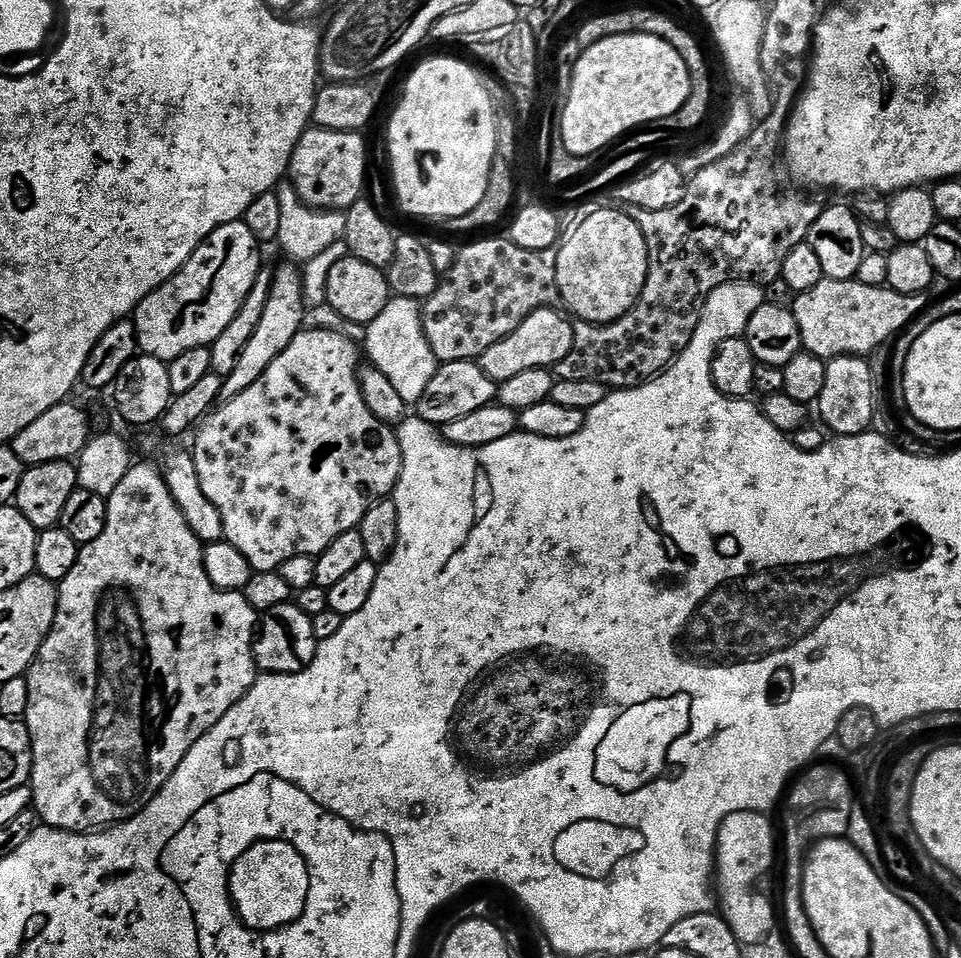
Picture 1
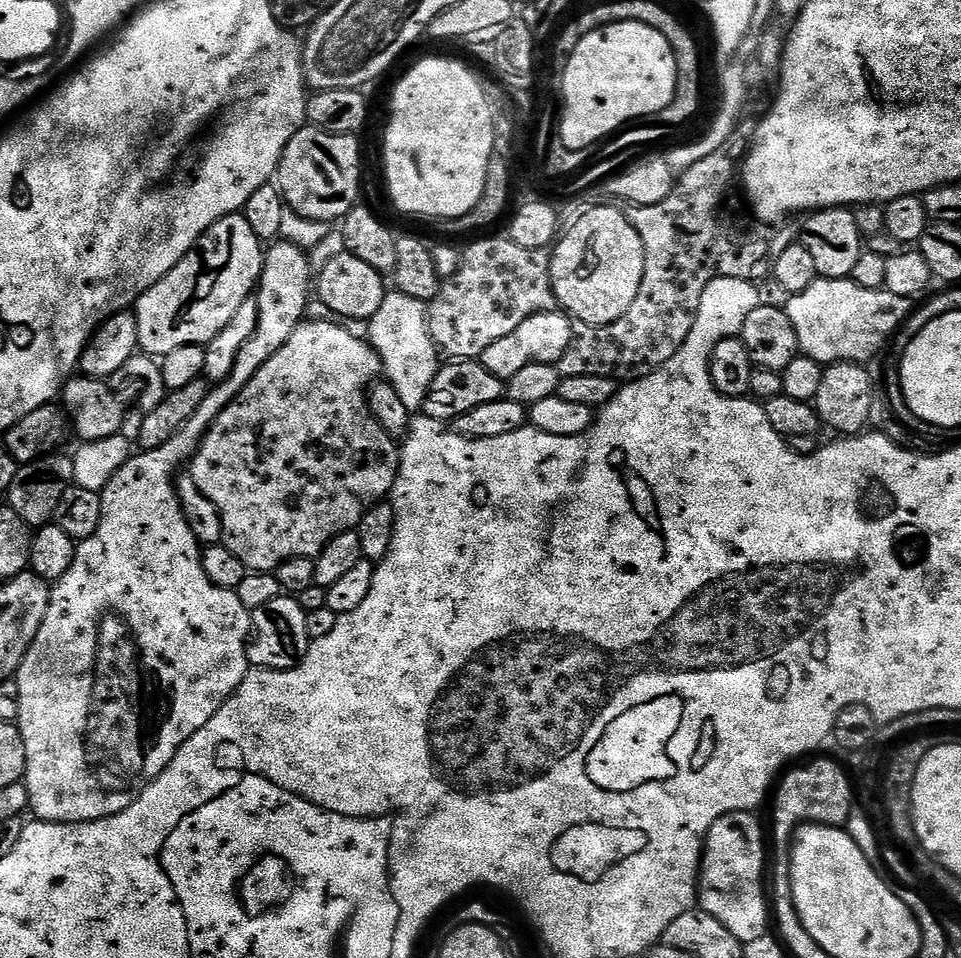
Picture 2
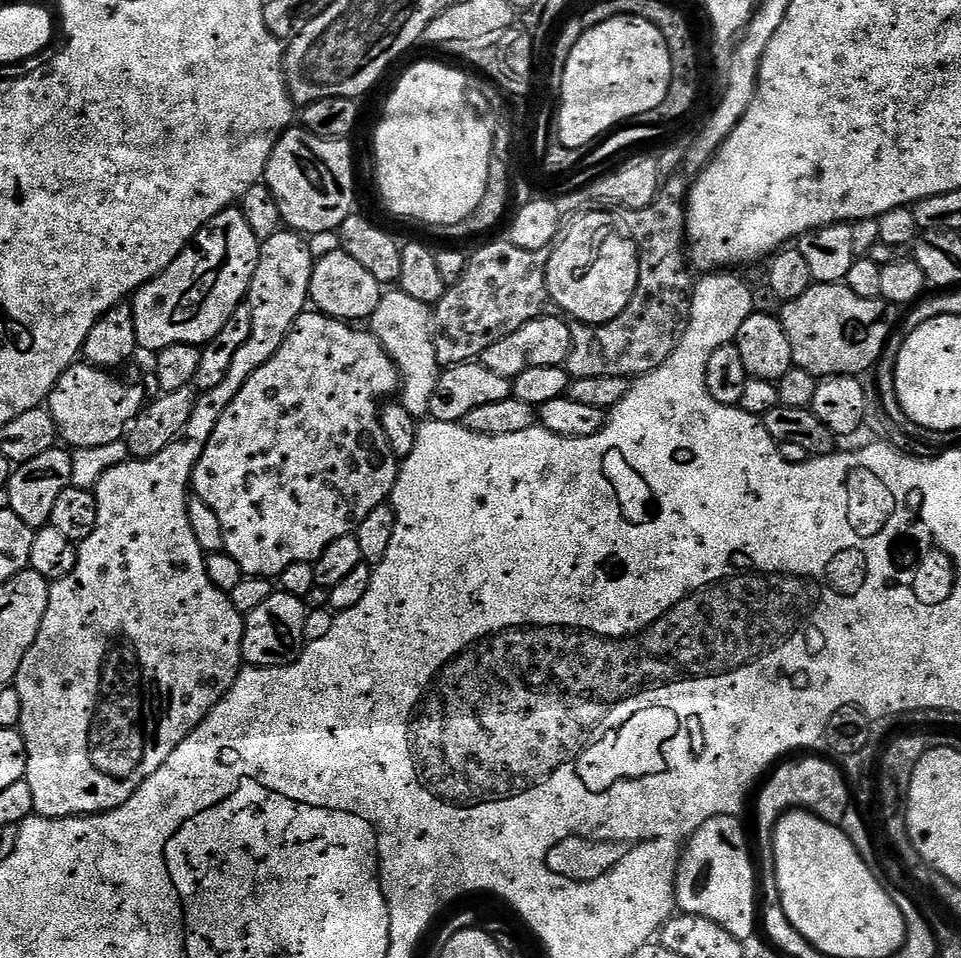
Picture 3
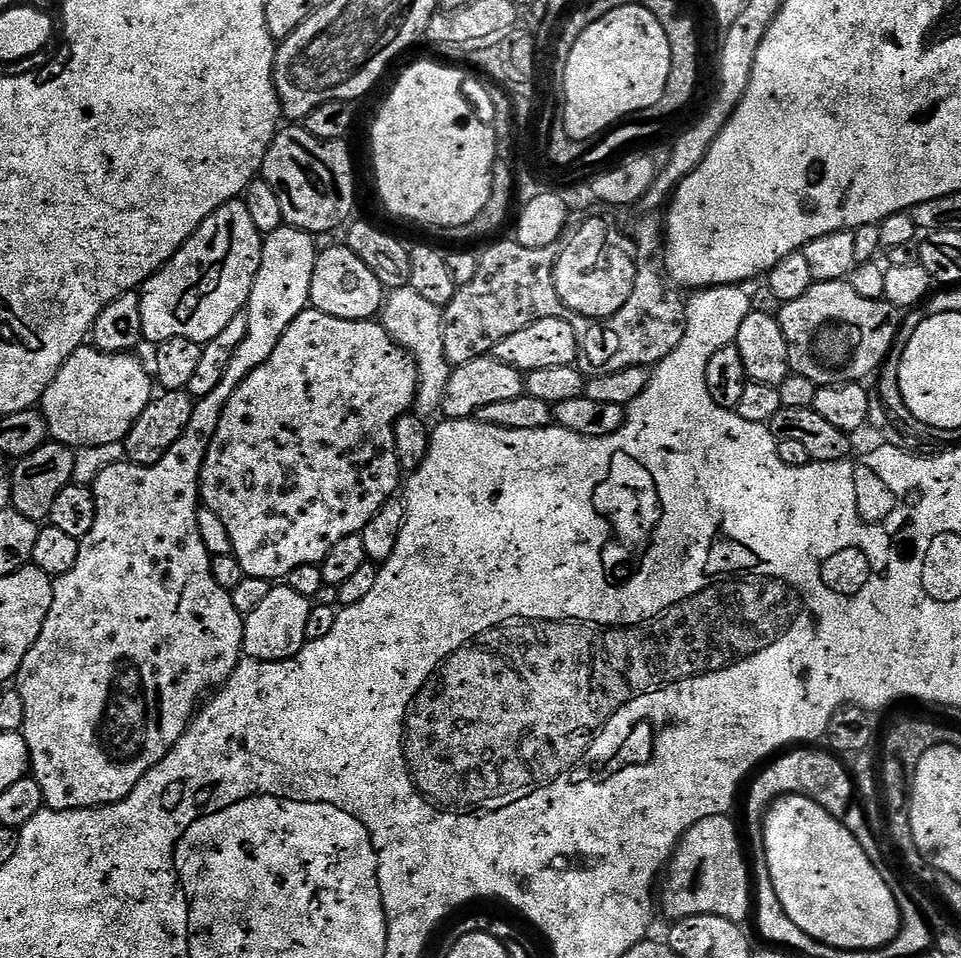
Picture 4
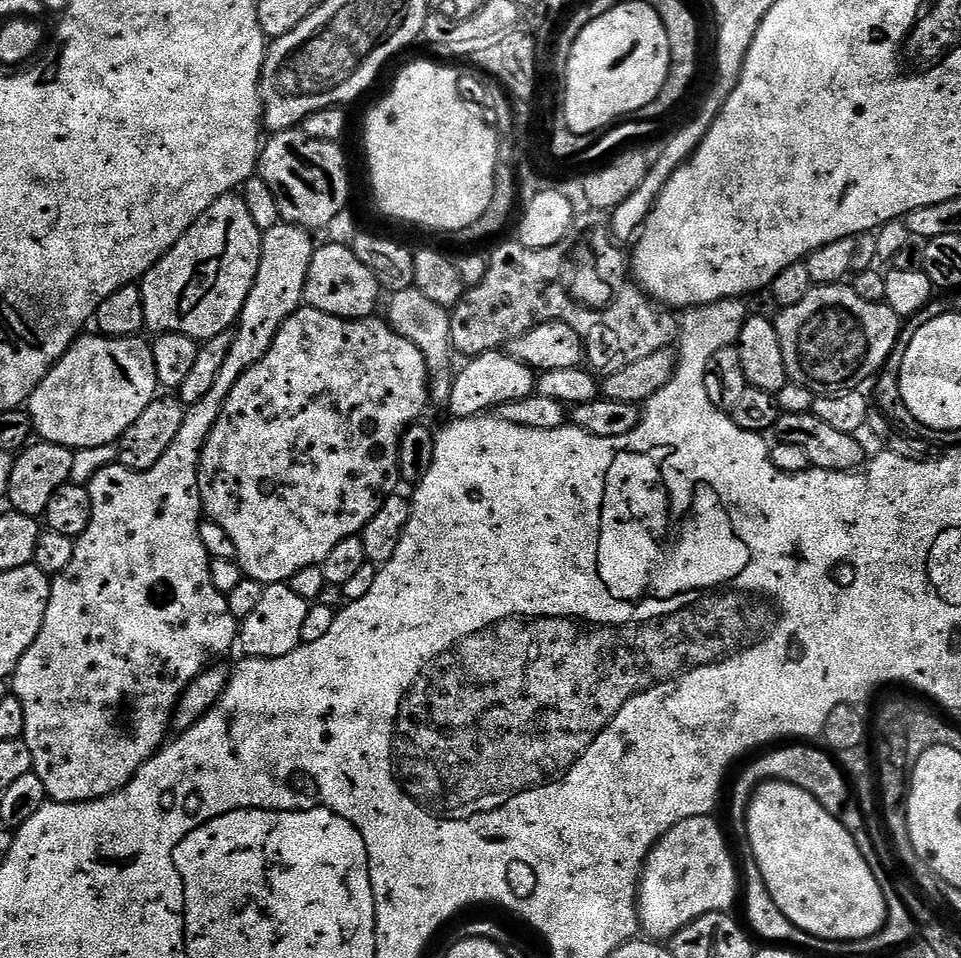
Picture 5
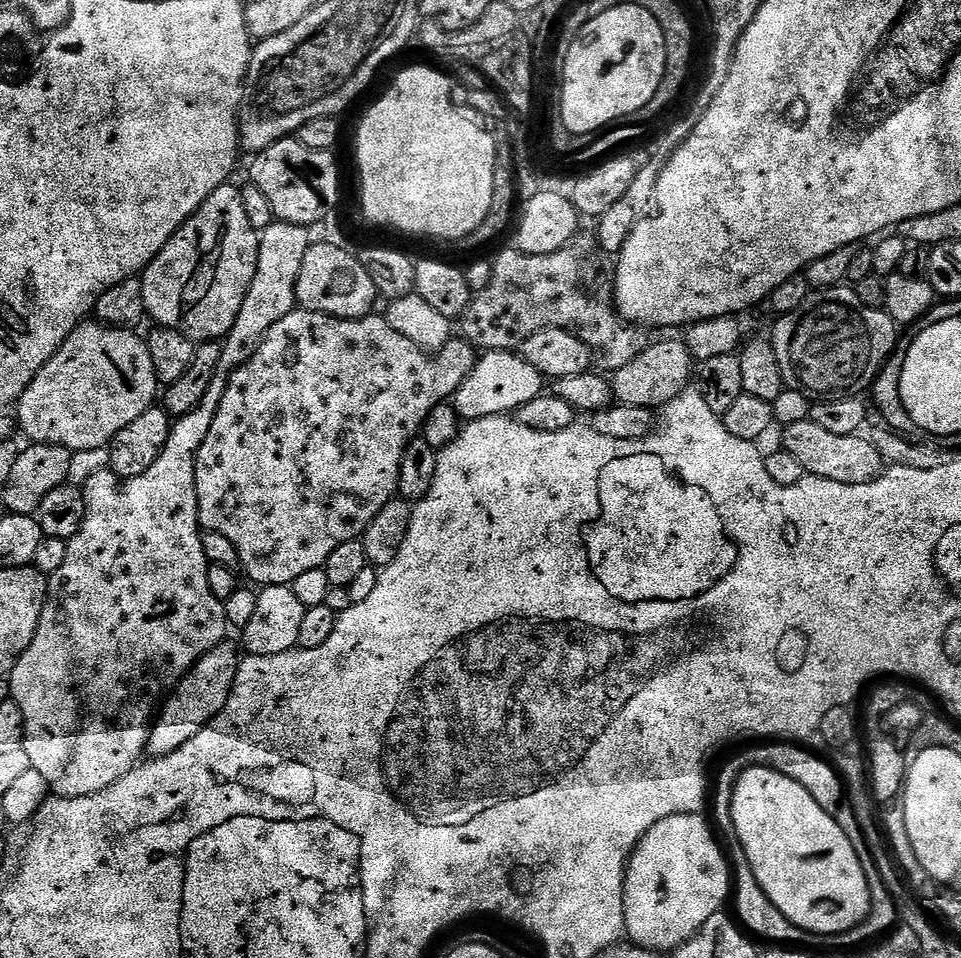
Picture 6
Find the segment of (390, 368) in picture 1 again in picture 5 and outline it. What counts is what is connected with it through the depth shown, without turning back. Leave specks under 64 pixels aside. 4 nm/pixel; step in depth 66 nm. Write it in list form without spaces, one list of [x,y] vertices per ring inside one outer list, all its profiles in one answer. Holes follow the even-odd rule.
[[[414,286],[401,292],[391,293],[389,300],[392,301],[388,304],[387,323],[391,324],[399,336],[414,342],[414,346],[418,346],[418,350],[422,350],[422,354],[427,360],[431,403],[440,404],[440,406],[447,405],[456,373],[450,360],[450,354],[453,355],[454,349],[450,338],[449,309],[430,302],[430,298],[426,298],[426,294],[422,294]]]

